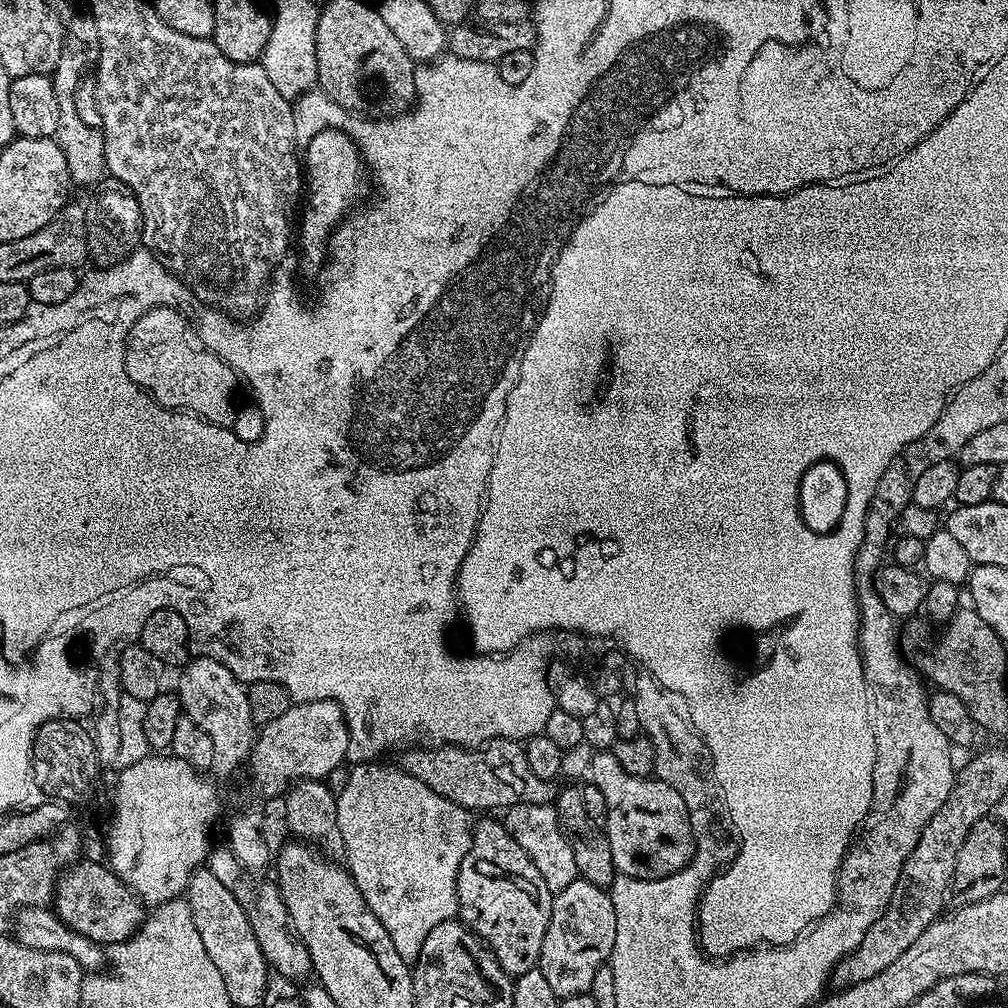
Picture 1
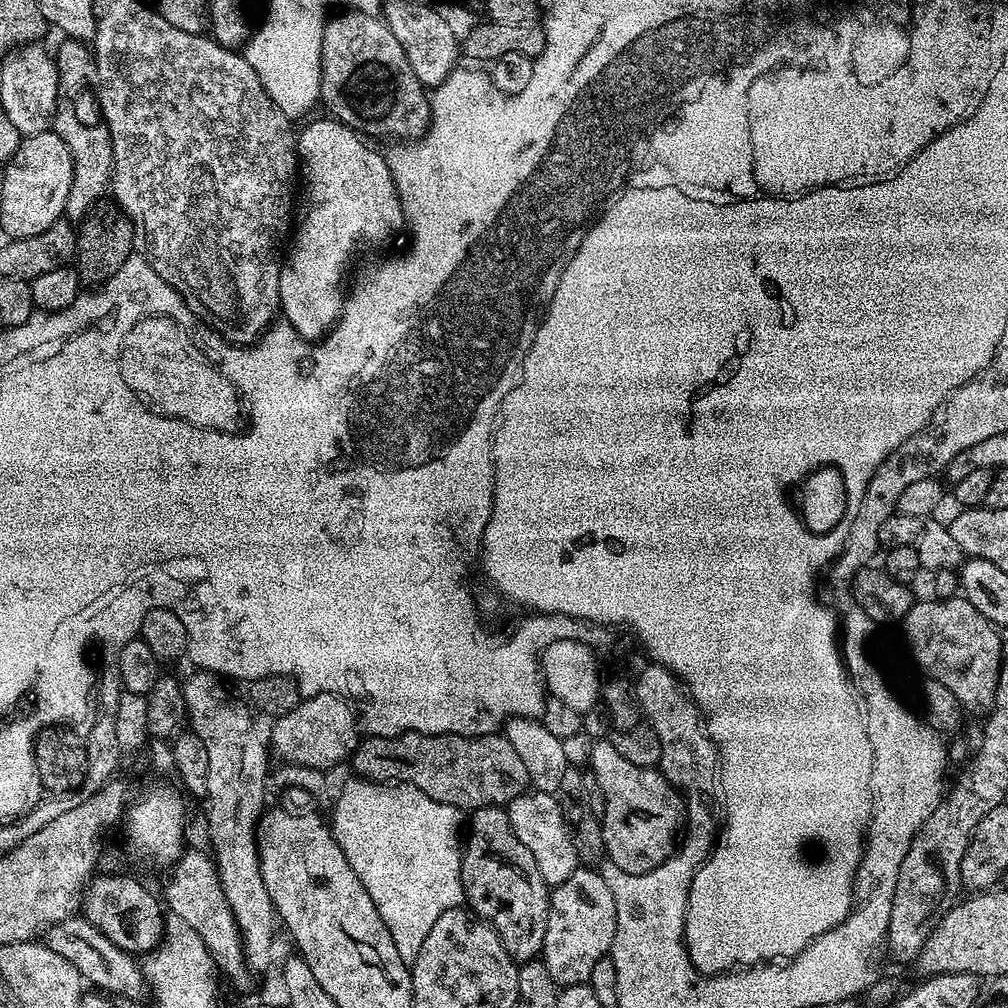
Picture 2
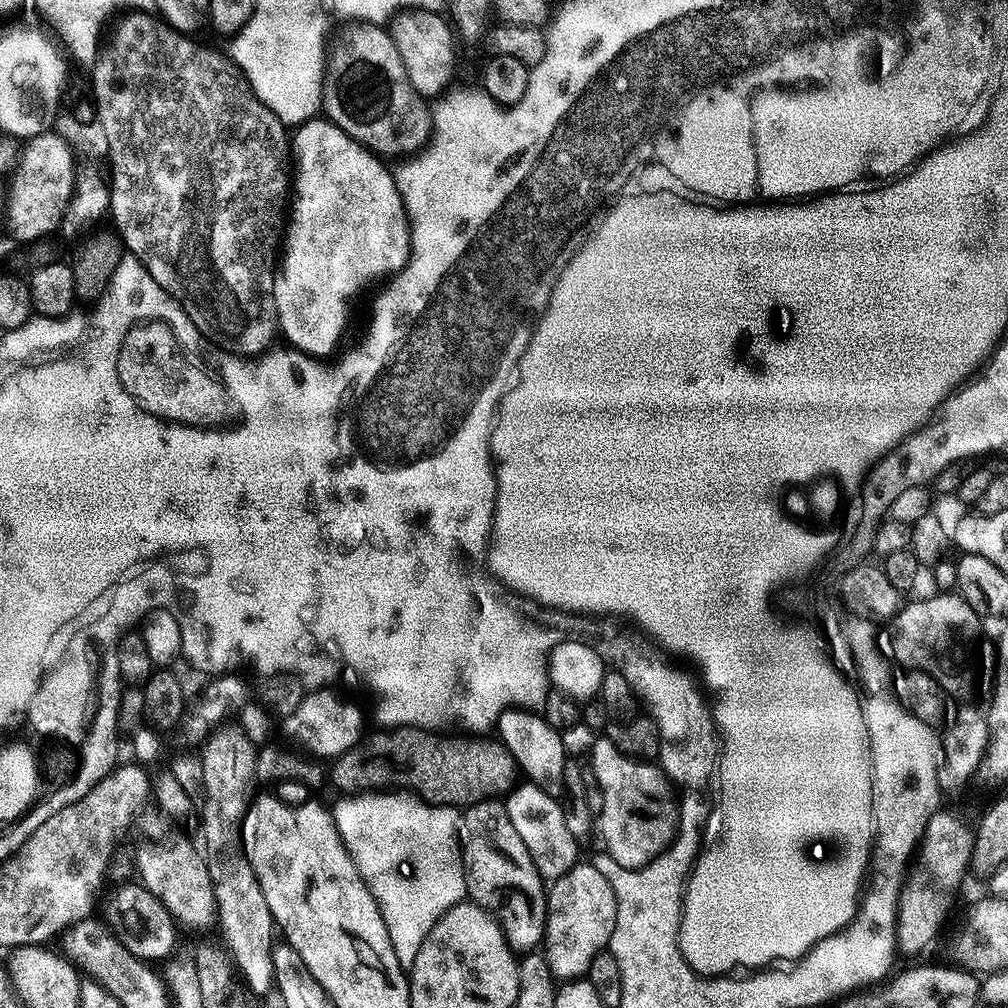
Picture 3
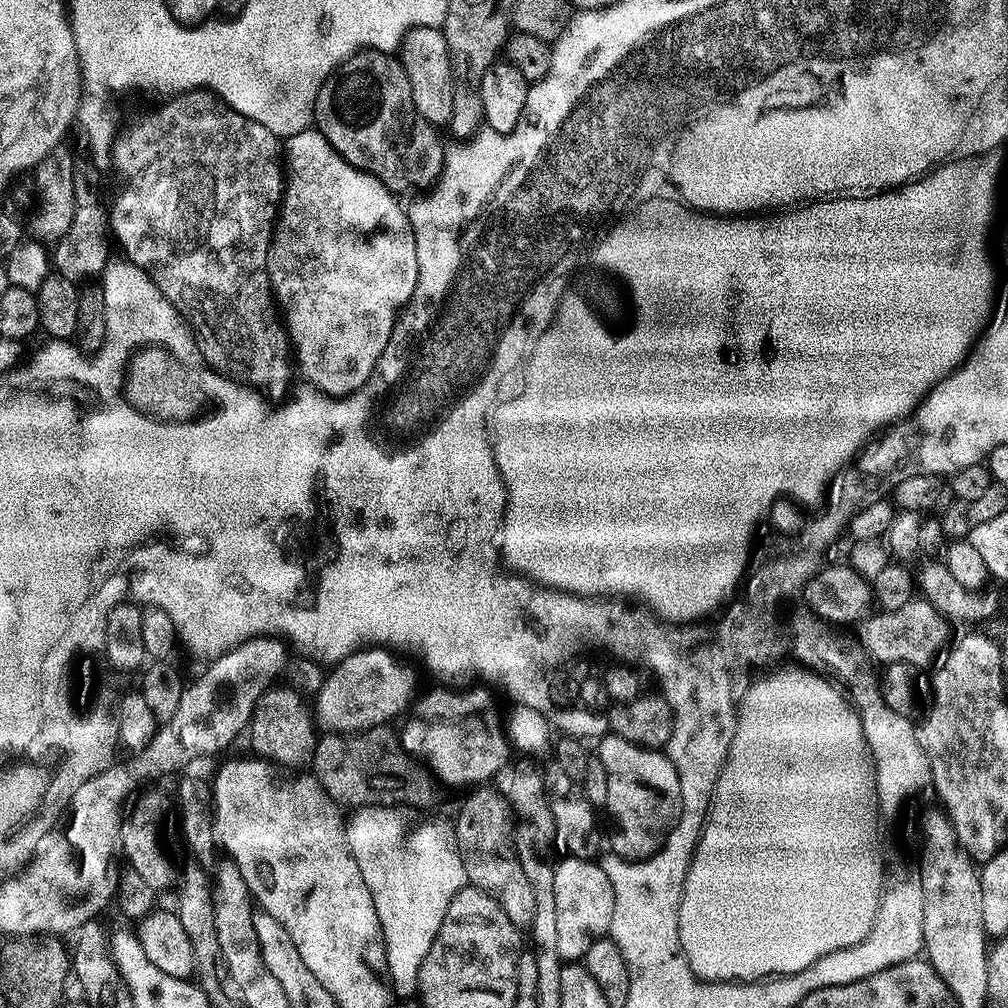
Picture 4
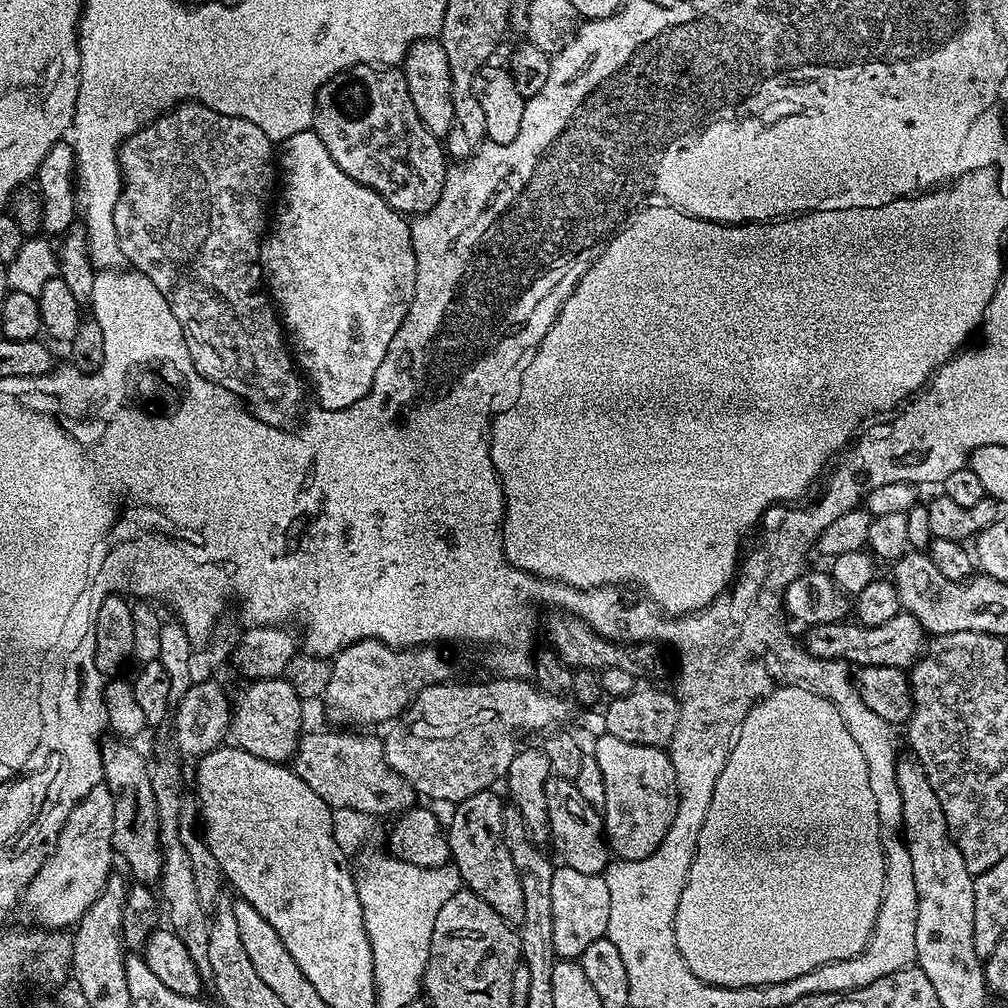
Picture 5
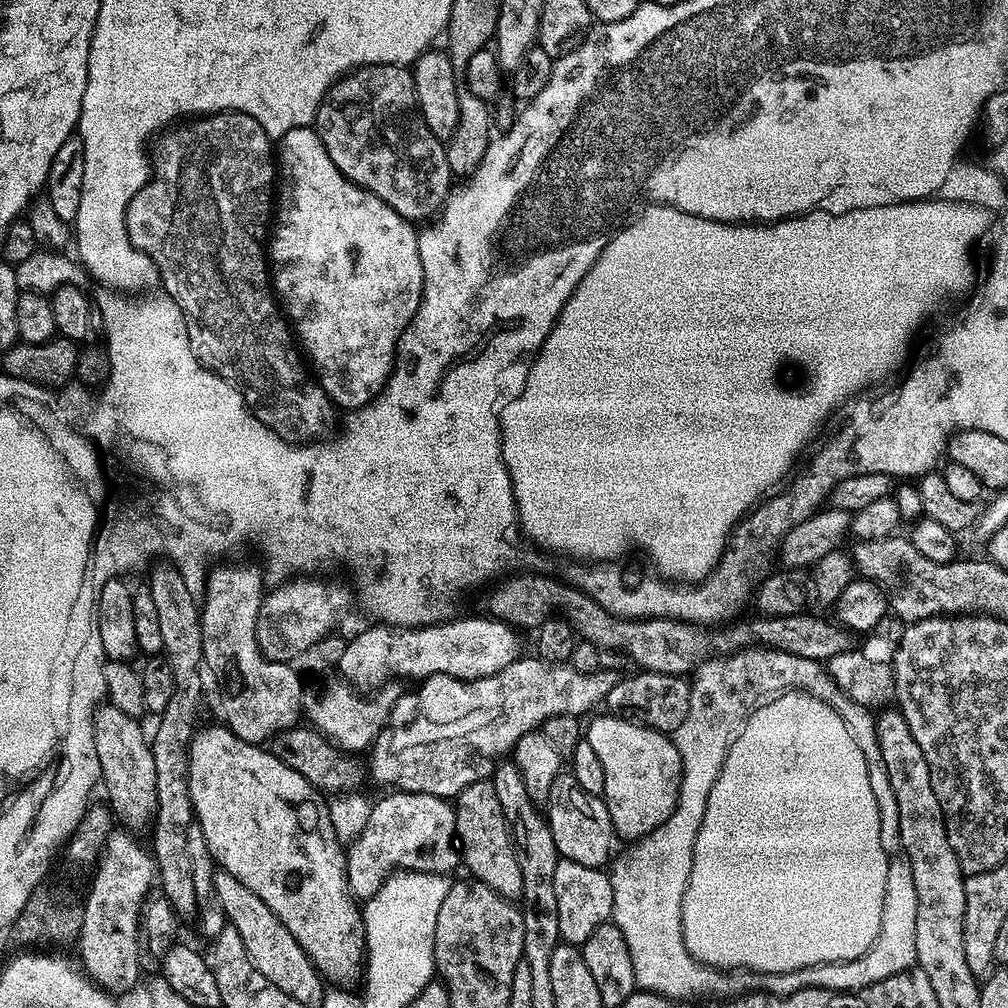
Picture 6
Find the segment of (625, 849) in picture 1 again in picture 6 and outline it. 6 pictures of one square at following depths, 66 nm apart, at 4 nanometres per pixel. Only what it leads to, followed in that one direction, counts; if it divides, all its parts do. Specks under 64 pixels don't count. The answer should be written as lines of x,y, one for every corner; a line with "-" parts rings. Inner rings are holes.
603,714
586,724
586,738
602,762
606,774
603,802
612,819
612,830
624,842
635,842
648,836
670,814
678,802
680,789
680,755
675,743
665,733
655,732
641,723
630,724
614,714

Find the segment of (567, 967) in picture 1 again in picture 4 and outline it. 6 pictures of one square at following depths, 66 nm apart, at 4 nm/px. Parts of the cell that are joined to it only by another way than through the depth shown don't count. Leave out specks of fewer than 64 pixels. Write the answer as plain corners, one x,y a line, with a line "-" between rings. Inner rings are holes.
565,855
560,865
555,865
554,897
555,897
555,931
558,933
558,954
564,962
583,961
586,950
596,940
605,939
612,931
614,918
614,886
610,886
610,878
606,878
606,870
595,859
588,860
584,856

